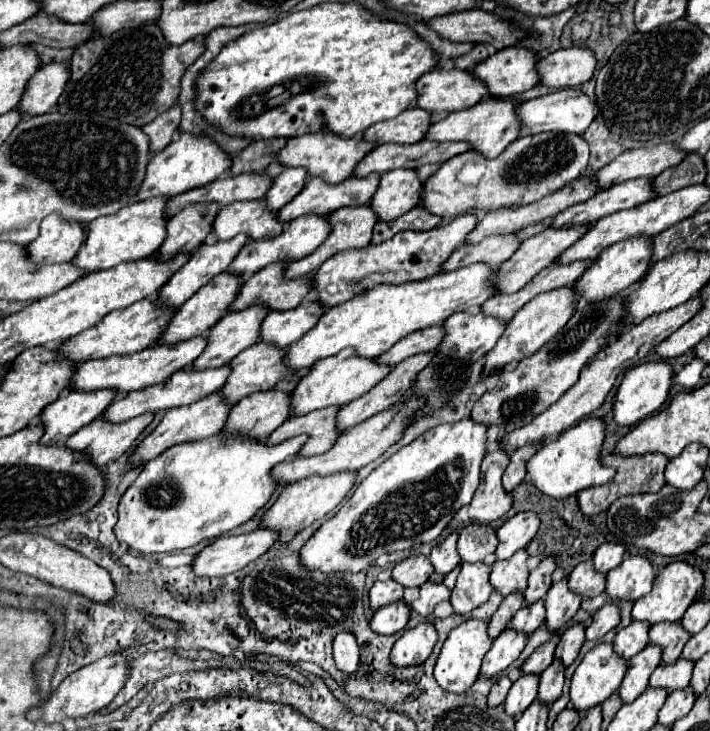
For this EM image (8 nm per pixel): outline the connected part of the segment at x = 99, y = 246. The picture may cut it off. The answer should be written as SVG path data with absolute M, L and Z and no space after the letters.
M152 198L134 202L130 206L124 206L120 212L112 216L100 216L86 224L86 240L80 246L78 254L72 260L72 266L80 268L84 274L114 268L122 262L134 262L142 260L146 256L152 256L156 248L160 248L164 236L166 236L166 220L160 216L164 212L164 204L168 198Z

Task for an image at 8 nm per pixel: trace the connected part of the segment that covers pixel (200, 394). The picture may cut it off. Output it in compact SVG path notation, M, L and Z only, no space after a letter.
M220 366L220 368L210 368L210 370L180 370L174 372L172 378L168 378L164 384L156 384L156 388L146 388L144 392L132 392L132 396L120 396L116 398L102 414L102 420L110 422L110 424L120 424L126 422L134 416L140 414L156 414L156 412L166 412L172 408L180 408L180 406L188 406L194 404L206 396L210 396L212 392L220 390L220 384L224 384L224 380L228 378L228 366Z

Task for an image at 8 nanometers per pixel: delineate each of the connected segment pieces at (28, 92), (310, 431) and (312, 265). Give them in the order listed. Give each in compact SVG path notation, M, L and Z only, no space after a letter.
M48 64L40 68L24 88L24 94L16 106L22 116L46 114L56 106L56 100L68 82L68 68L64 64Z
M326 408L320 412L310 412L308 416L300 416L300 420L286 420L266 438L264 444L266 446L280 444L288 438L306 434L308 440L300 448L298 456L302 458L302 456L324 454L324 452L328 452L328 448L332 448L332 442L336 442L336 438L338 438L336 412L338 412L338 408Z
M364 204L364 206L360 206L360 208L340 208L340 210L332 212L332 214L328 214L326 218L328 218L328 224L330 224L330 228L332 228L330 234L328 234L328 238L326 238L312 254L308 254L306 258L288 264L286 270L284 270L284 278L286 278L286 280L304 278L304 276L312 274L324 260L328 260L330 256L334 256L334 254L338 254L338 252L342 252L342 250L368 246L368 240L370 240L370 236L372 236L372 228L374 228L374 224L376 224L376 216L372 216L372 208L368 208L368 204Z

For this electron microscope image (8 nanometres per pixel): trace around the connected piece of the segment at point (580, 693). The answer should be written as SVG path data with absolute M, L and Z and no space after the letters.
M598 644L592 648L582 662L578 664L572 684L570 684L570 704L578 712L586 712L594 706L600 706L606 698L610 698L624 674L628 662L614 654L612 644Z

